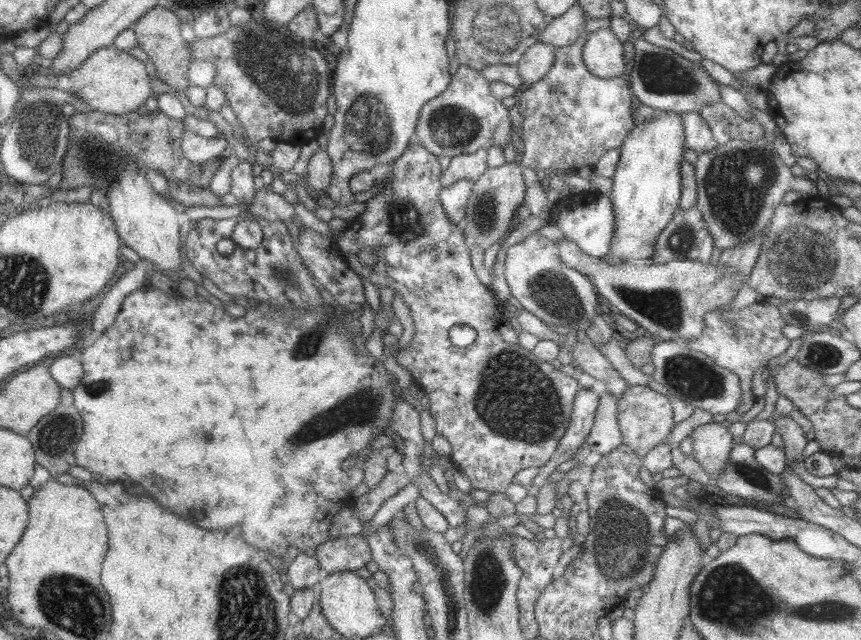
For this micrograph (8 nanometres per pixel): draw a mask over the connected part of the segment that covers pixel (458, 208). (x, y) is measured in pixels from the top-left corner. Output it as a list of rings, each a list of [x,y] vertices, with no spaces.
[[[468,179],[462,180],[448,187],[441,187],[439,201],[446,211],[446,217],[454,225],[461,226],[466,216],[466,206],[472,194],[472,184]]]

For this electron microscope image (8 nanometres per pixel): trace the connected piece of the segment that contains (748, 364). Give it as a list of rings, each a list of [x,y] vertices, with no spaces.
[[[757,301],[738,311],[710,312],[704,316],[704,330],[694,340],[688,340],[690,349],[701,352],[718,366],[733,372],[740,381],[741,400],[736,408],[739,414],[752,414],[760,402],[752,394],[752,376],[758,368],[767,366],[772,358],[782,356],[790,340],[782,334],[787,320],[775,305]]]

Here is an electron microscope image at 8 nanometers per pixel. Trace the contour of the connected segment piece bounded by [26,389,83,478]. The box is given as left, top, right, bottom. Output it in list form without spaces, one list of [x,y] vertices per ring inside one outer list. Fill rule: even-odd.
[[[62,389],[60,402],[56,408],[42,417],[26,438],[33,444],[36,463],[44,466],[54,478],[60,474],[66,474],[72,466],[77,465],[73,450],[81,438],[82,432],[83,422],[74,406],[74,396],[70,389]]]

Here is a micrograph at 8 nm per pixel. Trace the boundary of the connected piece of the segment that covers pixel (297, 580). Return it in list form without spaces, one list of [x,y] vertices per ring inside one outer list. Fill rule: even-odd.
[[[300,553],[284,572],[288,576],[287,584],[295,590],[317,587],[320,581],[320,568],[314,555]]]

